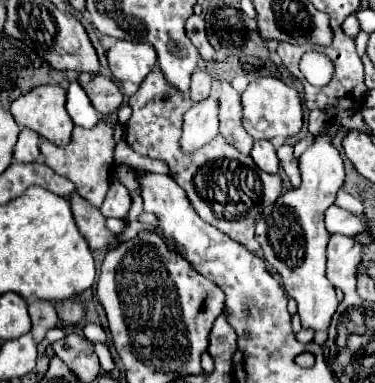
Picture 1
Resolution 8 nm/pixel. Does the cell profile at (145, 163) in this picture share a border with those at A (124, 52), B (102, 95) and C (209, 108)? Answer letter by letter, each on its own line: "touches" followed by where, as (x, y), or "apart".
A: apart
B: apart
C: apart

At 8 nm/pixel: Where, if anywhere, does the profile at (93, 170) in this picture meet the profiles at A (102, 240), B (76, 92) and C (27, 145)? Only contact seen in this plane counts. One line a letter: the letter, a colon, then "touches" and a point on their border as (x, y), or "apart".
A: touches (86, 199)
B: touches (86, 127)
C: touches (39, 149)

